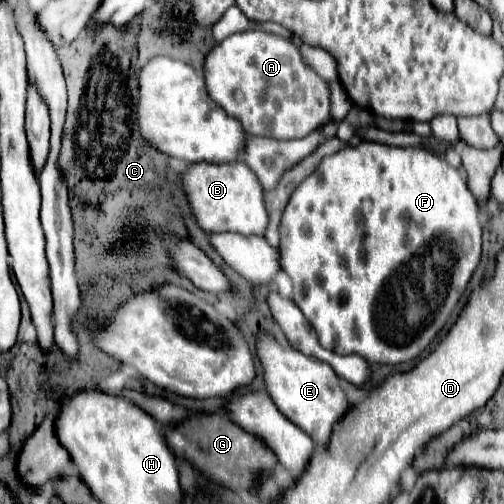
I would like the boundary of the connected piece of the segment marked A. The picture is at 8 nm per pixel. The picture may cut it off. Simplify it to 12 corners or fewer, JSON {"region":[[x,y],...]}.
{"region":[[232,34],[204,58],[208,96],[250,136],[304,138],[326,82],[290,40]]}

